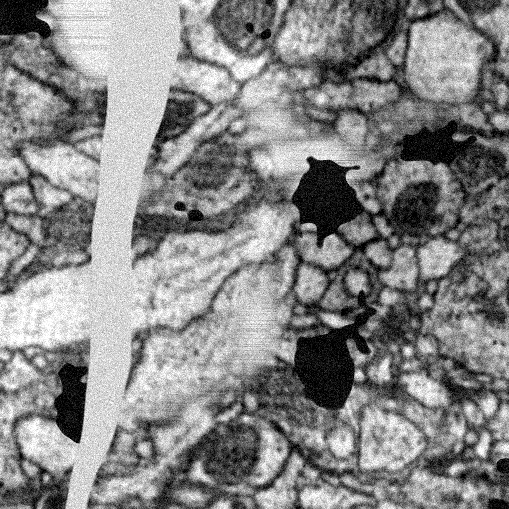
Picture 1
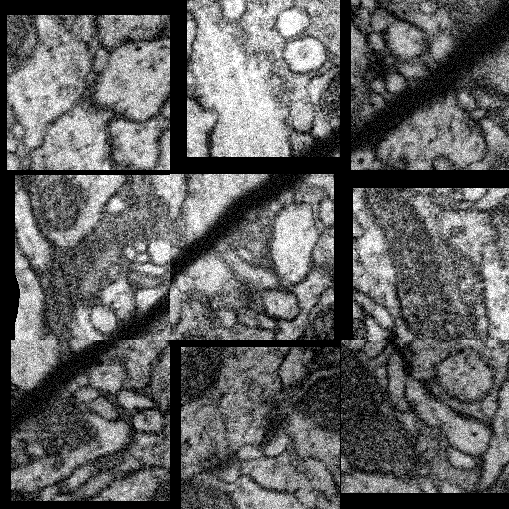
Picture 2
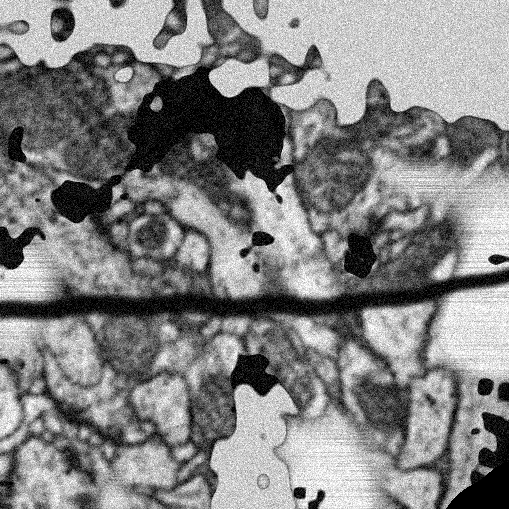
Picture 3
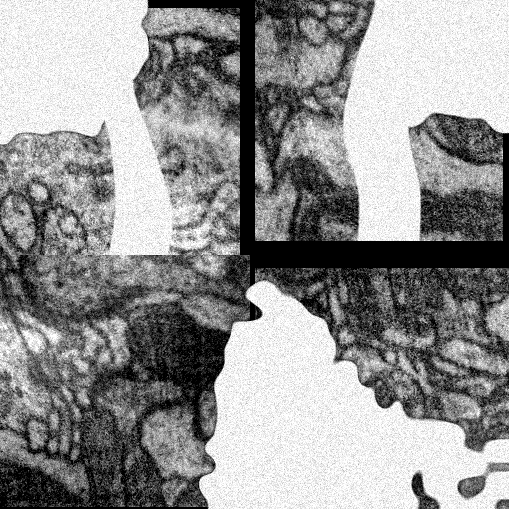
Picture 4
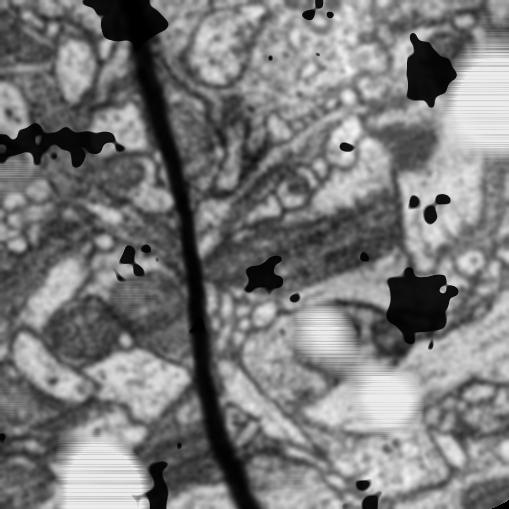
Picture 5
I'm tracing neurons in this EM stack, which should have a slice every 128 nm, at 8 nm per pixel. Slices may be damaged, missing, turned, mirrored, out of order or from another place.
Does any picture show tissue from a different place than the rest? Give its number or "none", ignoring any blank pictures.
1

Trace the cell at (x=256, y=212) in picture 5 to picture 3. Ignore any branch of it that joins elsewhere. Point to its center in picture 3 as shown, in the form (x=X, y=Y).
(x=192, y=255)

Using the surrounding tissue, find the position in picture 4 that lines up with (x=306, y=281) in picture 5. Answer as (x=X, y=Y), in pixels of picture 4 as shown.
(x=464, y=189)

